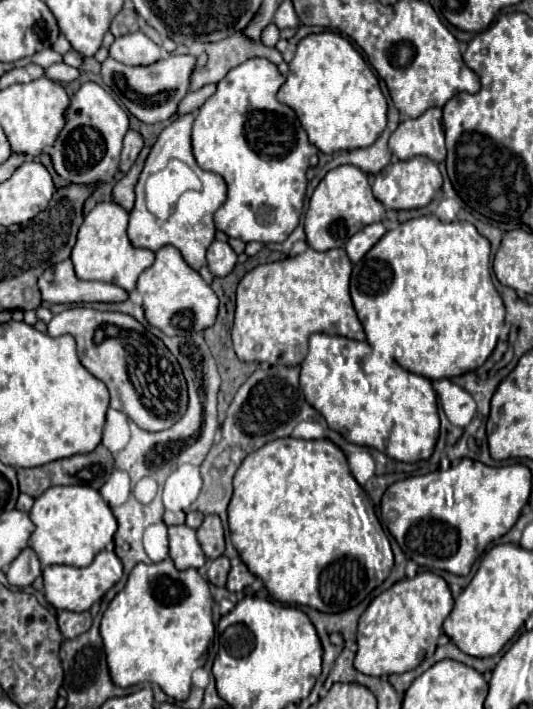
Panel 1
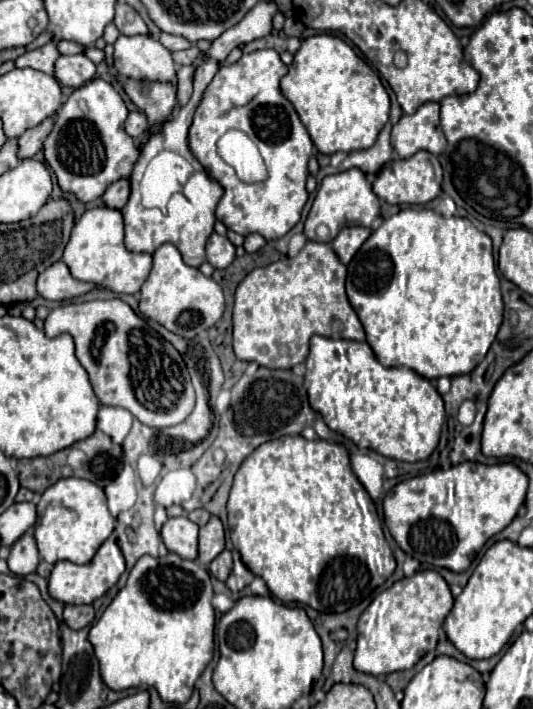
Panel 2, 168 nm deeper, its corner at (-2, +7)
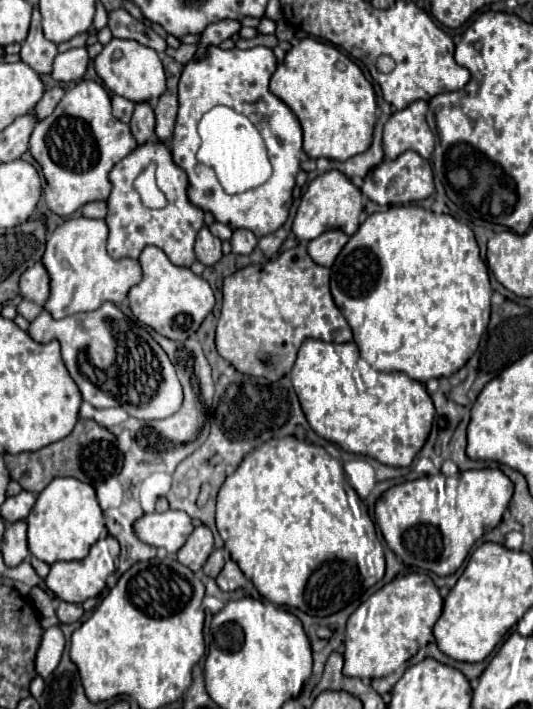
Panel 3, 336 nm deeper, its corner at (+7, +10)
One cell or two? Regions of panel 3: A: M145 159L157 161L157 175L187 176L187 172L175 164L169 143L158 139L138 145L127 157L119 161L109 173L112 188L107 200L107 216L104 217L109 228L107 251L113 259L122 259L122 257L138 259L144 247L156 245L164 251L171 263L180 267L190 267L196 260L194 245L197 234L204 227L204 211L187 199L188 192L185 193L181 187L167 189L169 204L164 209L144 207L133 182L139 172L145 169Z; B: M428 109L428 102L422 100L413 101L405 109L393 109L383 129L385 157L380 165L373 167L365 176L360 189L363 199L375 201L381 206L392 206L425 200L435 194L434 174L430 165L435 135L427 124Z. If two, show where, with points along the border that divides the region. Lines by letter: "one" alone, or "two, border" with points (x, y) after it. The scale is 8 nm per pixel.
A: one
B: two, border (385, 157), (395, 158), (409, 149), (418, 152), (429, 160)

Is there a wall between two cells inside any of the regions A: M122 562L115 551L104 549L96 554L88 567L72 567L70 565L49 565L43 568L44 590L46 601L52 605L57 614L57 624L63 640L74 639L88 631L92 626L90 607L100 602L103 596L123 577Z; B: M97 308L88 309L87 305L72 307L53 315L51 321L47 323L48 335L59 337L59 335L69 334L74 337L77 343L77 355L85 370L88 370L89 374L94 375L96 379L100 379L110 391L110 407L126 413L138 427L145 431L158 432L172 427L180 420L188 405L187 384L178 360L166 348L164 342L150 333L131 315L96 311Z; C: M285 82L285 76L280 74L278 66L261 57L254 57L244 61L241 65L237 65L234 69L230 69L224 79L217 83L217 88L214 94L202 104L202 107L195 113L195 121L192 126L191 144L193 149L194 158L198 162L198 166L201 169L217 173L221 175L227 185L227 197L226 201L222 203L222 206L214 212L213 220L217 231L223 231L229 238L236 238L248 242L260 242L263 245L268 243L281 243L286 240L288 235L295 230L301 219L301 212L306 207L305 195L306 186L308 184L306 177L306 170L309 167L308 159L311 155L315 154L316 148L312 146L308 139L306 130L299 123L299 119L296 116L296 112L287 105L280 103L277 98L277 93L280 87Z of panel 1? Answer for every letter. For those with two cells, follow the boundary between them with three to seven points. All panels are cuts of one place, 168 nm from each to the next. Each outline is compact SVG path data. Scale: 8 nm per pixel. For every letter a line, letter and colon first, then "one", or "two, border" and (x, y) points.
A: two, border (87, 610), (75, 612), (73, 610), (58, 609), (56, 611)
B: one
C: one

